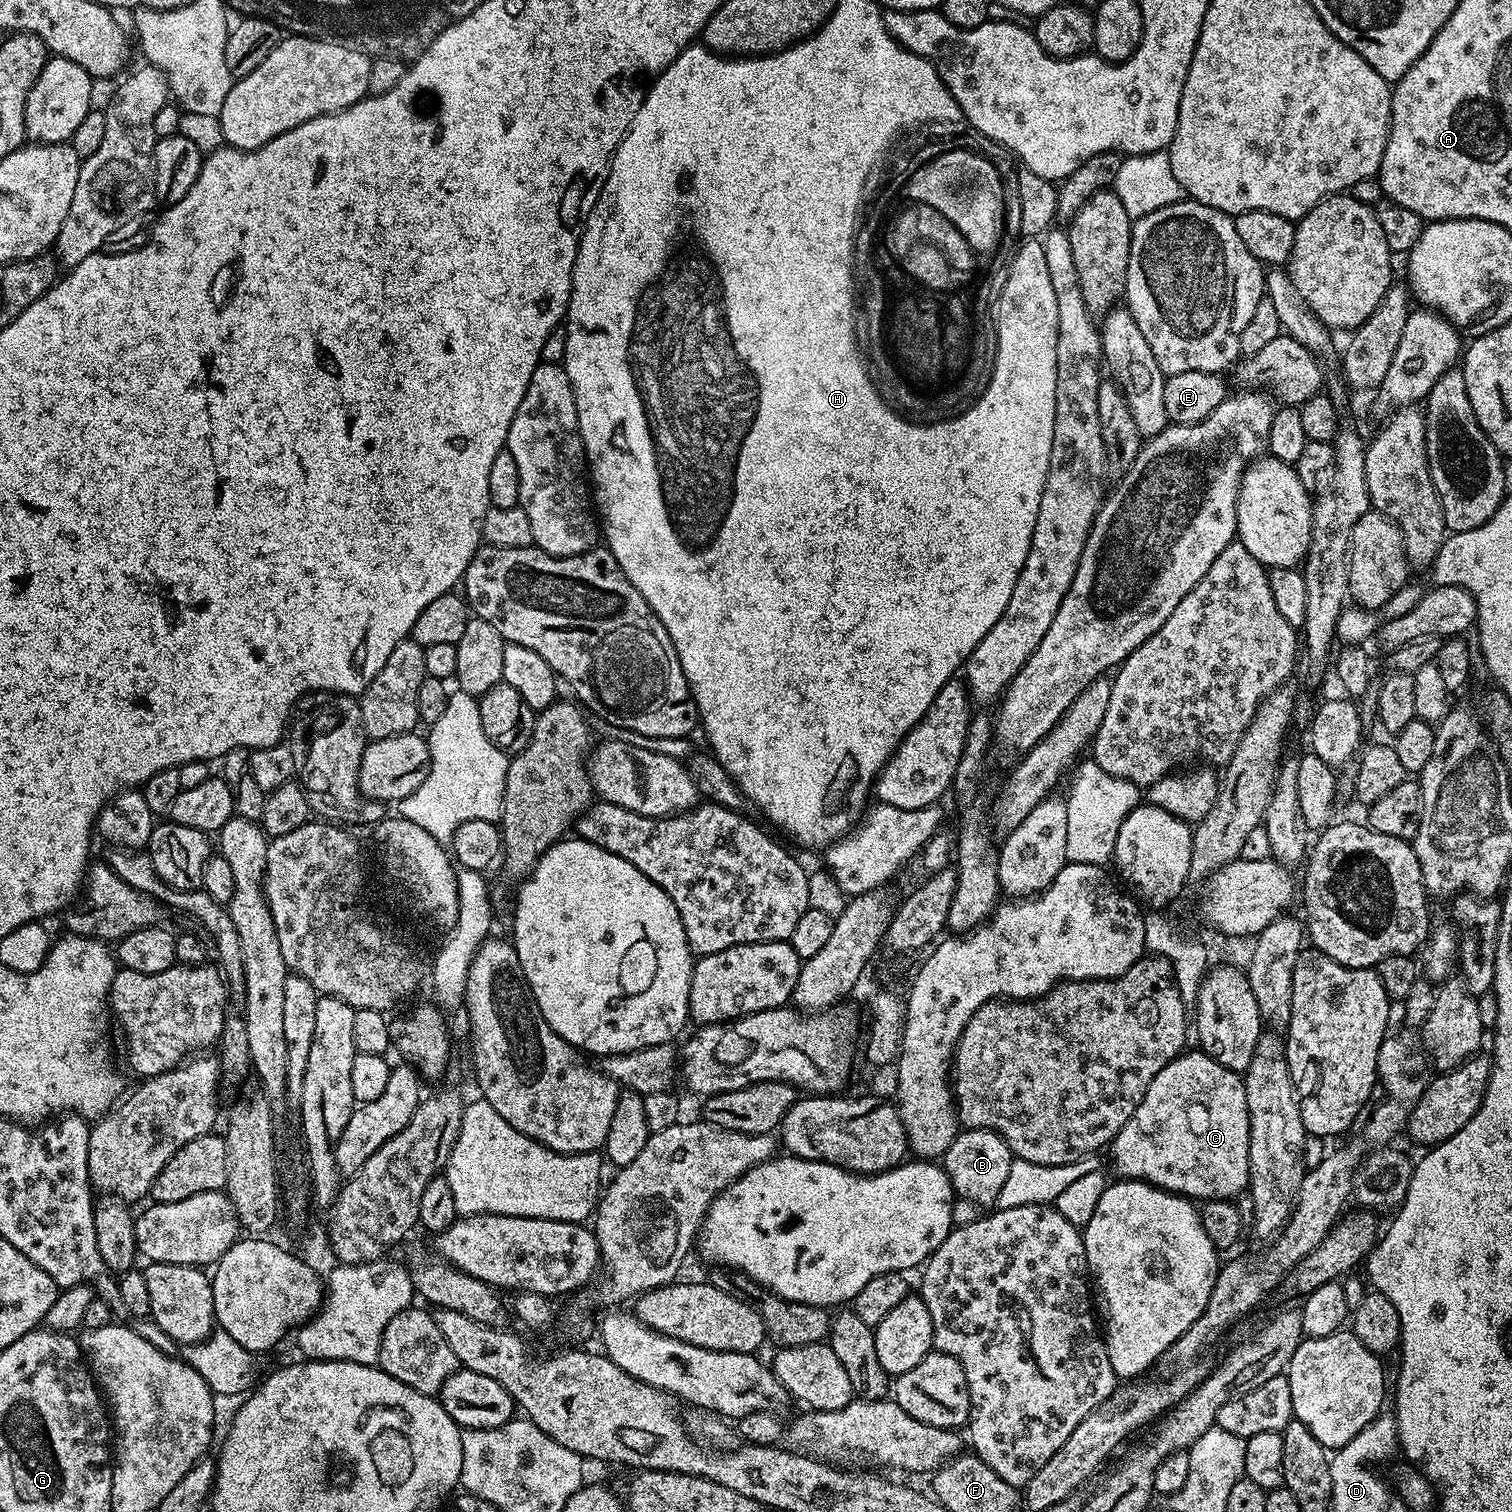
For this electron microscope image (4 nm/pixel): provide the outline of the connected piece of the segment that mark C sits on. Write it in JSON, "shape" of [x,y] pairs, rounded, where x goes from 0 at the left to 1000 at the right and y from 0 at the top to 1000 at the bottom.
{"shape":[[[796,694],[784,695],[778,698],[763,710],[763,716],[758,718],[758,724],[755,729],[753,729],[753,734],[739,747],[739,750],[736,753],[734,757],[735,762],[735,770],[738,772],[738,778],[745,780],[756,780],[757,783],[762,783],[764,786],[769,786],[771,788],[776,788],[778,791],[784,791],[791,795],[798,794],[815,794],[817,790],[822,789],[825,784],[825,756],[827,755],[827,745],[825,744],[825,732],[824,731],[824,721],[821,710],[815,709],[811,705],[803,702]]]}

